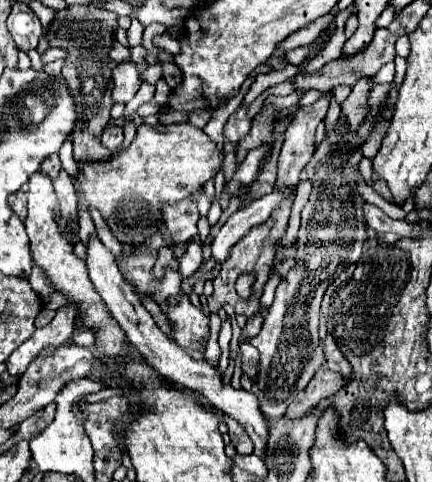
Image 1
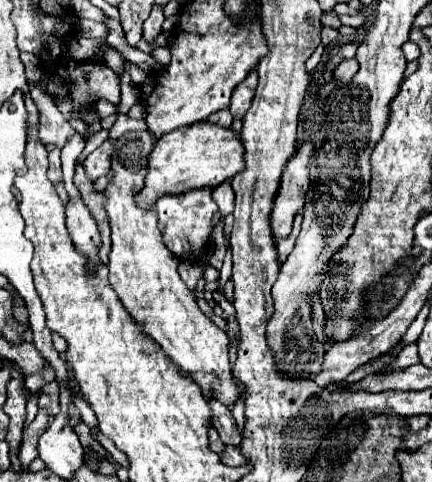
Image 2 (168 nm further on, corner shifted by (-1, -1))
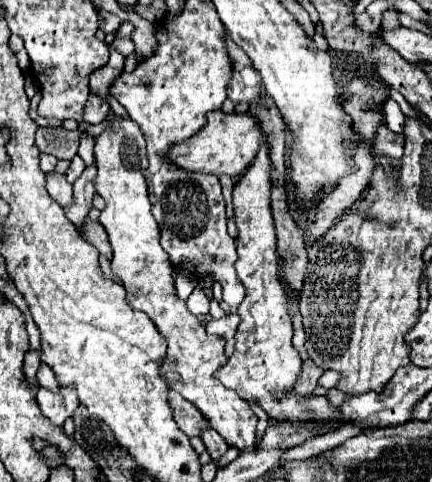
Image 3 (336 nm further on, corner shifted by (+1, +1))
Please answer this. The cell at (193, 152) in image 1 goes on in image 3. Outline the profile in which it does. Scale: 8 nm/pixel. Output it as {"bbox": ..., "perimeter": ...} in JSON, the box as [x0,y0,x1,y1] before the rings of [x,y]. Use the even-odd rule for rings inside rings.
{"bbox":[168,112,260,178],"perimeter":[[[210,112],[208,114],[208,124],[204,126],[204,130],[200,130],[198,134],[194,134],[192,138],[188,138],[186,142],[174,144],[168,150],[168,158],[180,166],[182,170],[188,172],[204,172],[204,174],[228,174],[230,178],[240,176],[256,158],[256,150],[260,148],[260,122],[258,118],[254,118],[252,114],[238,114],[238,112]]]}

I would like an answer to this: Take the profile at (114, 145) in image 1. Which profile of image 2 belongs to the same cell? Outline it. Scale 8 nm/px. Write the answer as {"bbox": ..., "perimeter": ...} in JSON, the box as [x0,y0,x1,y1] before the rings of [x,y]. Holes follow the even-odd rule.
{"bbox":[84,140,114,182],"perimeter":[[[106,140],[106,142],[102,142],[102,146],[98,146],[92,154],[86,156],[84,168],[86,168],[88,180],[94,182],[94,180],[98,180],[100,176],[108,174],[112,152],[114,152],[114,140]]]}

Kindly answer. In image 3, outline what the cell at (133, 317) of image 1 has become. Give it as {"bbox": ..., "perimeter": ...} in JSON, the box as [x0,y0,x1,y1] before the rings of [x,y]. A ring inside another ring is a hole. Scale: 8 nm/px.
{"bbox":[46,172,72,206],"perimeter":[[[48,172],[46,174],[46,190],[60,206],[72,204],[72,186],[66,182],[64,174]]]}

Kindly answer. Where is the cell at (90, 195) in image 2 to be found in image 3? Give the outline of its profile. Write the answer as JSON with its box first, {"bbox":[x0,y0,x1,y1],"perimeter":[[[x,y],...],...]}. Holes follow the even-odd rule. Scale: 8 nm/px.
{"bbox":[82,220,120,284],"perimeter":[[[88,220],[88,224],[84,226],[84,232],[82,232],[82,238],[84,238],[86,242],[90,242],[92,246],[96,246],[96,250],[100,252],[100,268],[102,268],[102,272],[106,274],[106,278],[110,278],[110,280],[114,280],[114,282],[120,284],[120,280],[116,278],[116,274],[112,274],[112,270],[110,270],[112,248],[110,248],[108,234],[106,234],[106,230],[102,228],[102,224]]]}

